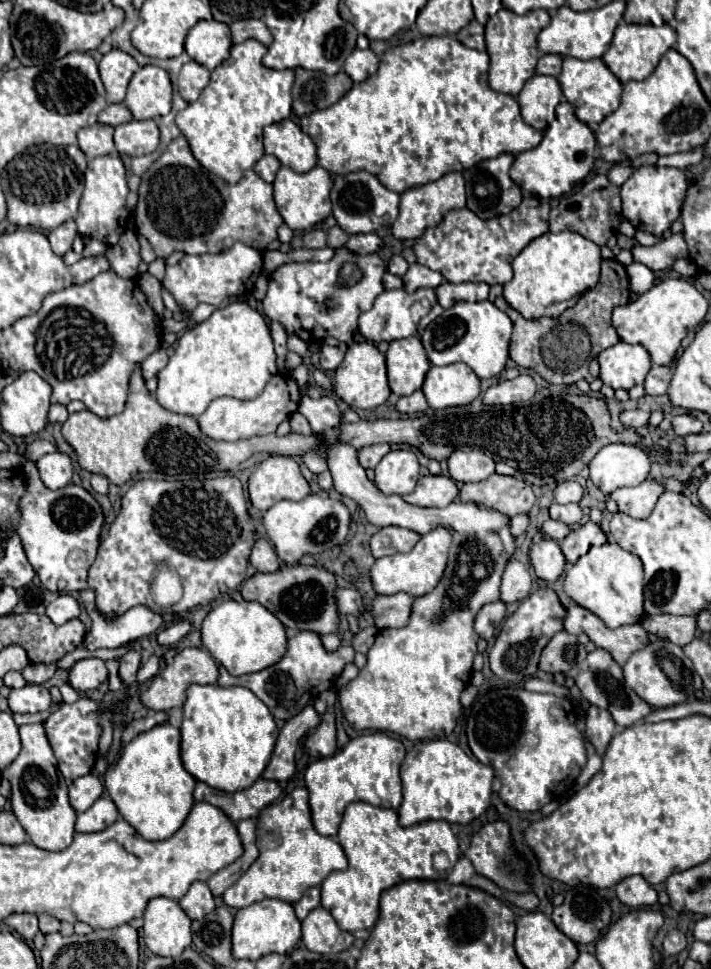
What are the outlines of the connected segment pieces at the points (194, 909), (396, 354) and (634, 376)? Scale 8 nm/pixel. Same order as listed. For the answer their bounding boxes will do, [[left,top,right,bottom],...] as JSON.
[[179,881,215,919],[385,335,431,397],[601,341,651,389]]

